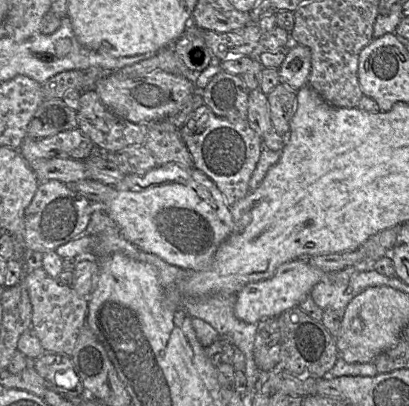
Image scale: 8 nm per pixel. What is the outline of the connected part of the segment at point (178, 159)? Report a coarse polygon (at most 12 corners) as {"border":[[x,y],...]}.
{"border":[[148,124],[144,145],[158,166],[194,167],[179,128]]}

